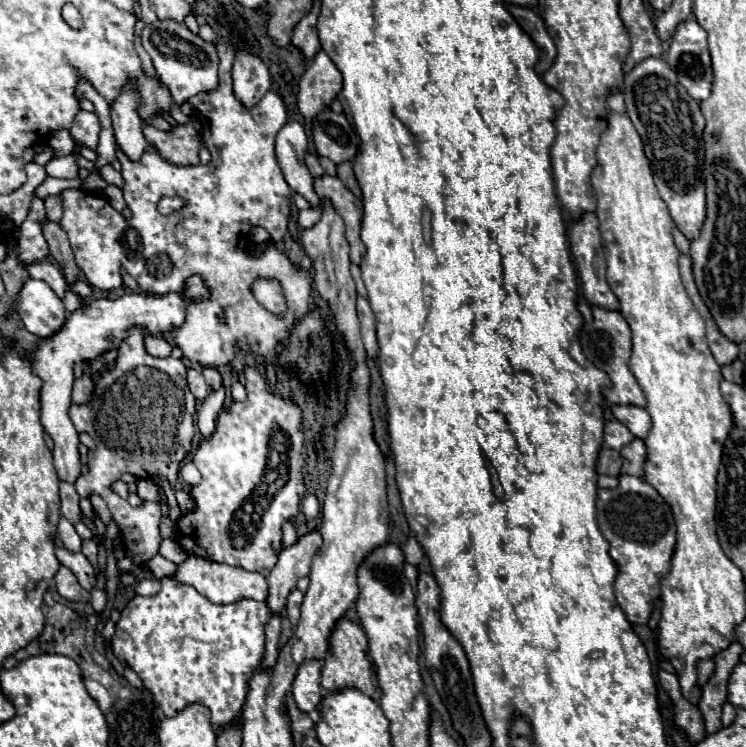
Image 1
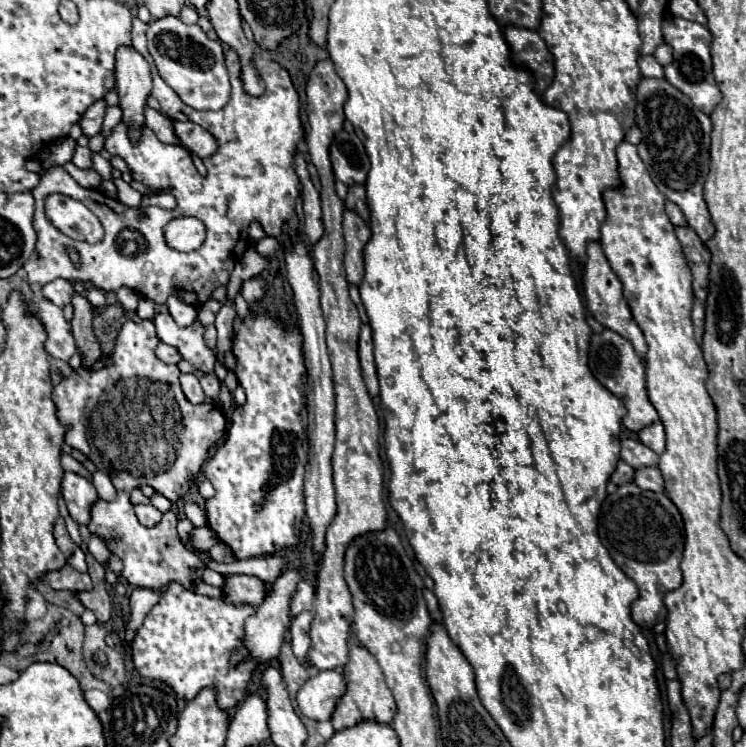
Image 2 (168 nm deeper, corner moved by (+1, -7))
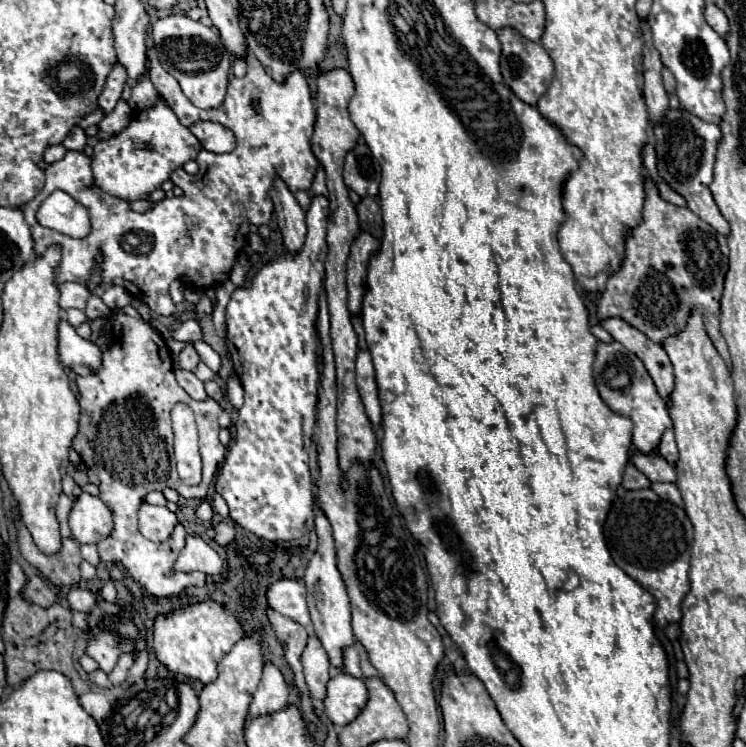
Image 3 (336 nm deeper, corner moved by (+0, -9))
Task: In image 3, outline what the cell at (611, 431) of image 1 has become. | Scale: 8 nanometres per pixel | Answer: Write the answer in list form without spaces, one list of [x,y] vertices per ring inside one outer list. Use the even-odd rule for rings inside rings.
[[[636,451],[632,457],[630,457],[630,463],[642,471],[650,481],[676,481],[676,473],[674,473],[674,467],[664,461],[664,457],[656,455],[656,453],[640,453]]]

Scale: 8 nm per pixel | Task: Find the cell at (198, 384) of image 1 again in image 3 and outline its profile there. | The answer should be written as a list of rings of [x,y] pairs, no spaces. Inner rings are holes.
[[[176,369],[176,381],[178,381],[178,385],[180,385],[192,399],[196,399],[196,401],[206,401],[206,399],[208,399],[208,395],[206,395],[206,391],[204,391],[204,383],[198,381],[194,373]]]

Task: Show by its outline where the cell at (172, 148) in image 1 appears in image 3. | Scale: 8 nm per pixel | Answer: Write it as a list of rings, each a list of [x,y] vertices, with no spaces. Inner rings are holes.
[[[198,121],[198,123],[190,125],[188,129],[196,135],[196,139],[200,141],[200,145],[206,151],[212,151],[212,153],[228,153],[228,151],[232,151],[236,147],[236,141],[232,137],[232,131],[226,129],[220,123]]]

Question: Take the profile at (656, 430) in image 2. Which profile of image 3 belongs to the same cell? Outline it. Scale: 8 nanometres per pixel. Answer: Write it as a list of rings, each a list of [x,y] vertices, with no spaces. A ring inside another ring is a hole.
[[[666,429],[662,439],[660,439],[660,445],[658,445],[658,453],[670,463],[674,465],[676,463],[676,457],[678,457],[678,449],[676,449],[676,443],[674,443],[674,431],[672,429]]]

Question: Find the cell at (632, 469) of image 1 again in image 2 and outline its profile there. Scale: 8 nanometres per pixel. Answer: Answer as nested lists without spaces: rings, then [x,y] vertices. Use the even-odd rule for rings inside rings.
[[[645,467],[635,471],[635,483],[643,489],[655,491],[655,493],[665,493],[665,479],[657,467]]]

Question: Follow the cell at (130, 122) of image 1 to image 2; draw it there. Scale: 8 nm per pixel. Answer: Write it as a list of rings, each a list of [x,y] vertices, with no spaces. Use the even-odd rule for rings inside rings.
[[[131,45],[119,47],[117,53],[115,53],[115,59],[117,59],[115,77],[117,77],[117,89],[119,89],[119,105],[123,107],[123,121],[129,125],[129,137],[131,139],[137,139],[139,137],[139,127],[143,125],[143,109],[145,109],[147,97],[151,93],[151,71],[149,71],[149,63]]]

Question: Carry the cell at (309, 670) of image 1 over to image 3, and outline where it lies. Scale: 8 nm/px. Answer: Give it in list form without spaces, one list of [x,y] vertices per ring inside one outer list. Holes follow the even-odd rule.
[[[338,673],[326,685],[326,695],[322,699],[322,713],[334,725],[342,727],[360,713],[364,701],[368,699],[368,691],[362,679],[356,679],[348,673]]]

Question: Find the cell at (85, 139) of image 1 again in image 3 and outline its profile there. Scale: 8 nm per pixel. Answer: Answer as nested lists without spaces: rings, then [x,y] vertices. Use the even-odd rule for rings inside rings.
[[[116,63],[106,79],[106,85],[104,85],[100,97],[98,97],[98,107],[104,111],[104,115],[108,115],[116,107],[126,81],[128,81],[128,77],[124,73],[124,67],[120,63]]]

